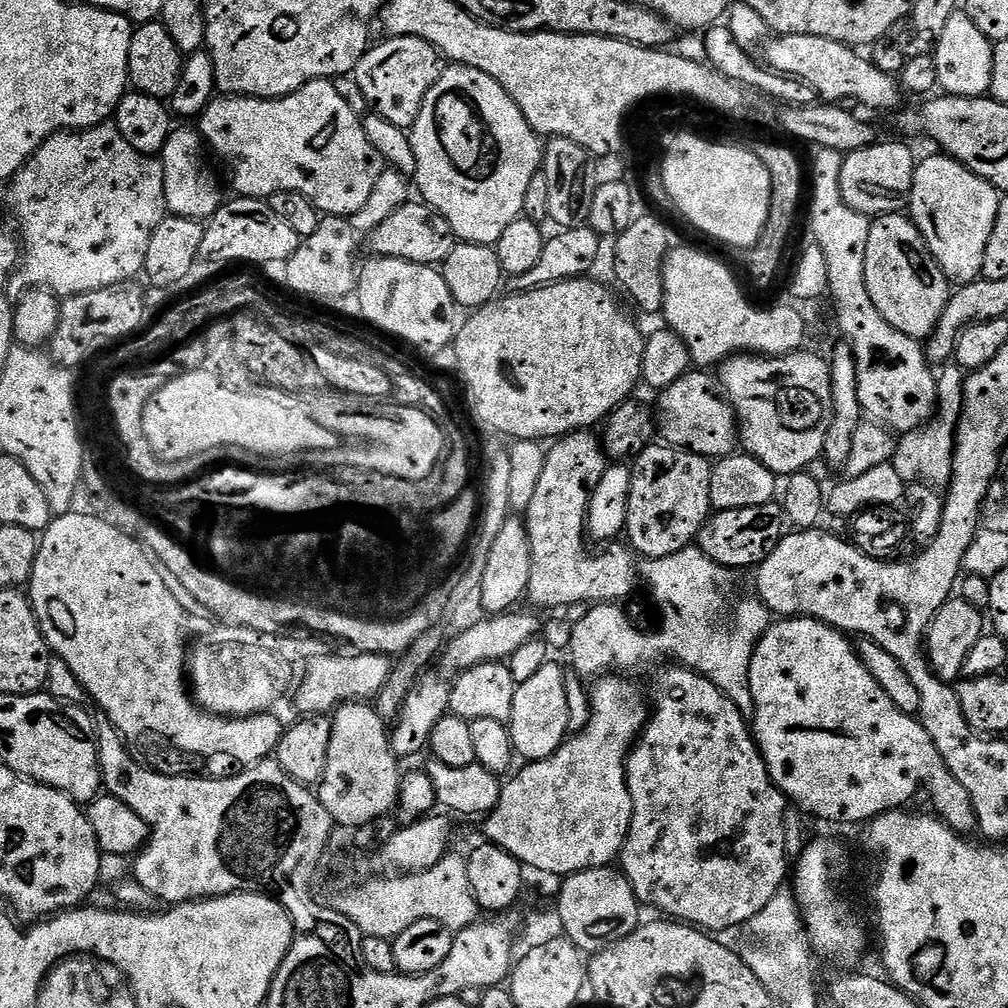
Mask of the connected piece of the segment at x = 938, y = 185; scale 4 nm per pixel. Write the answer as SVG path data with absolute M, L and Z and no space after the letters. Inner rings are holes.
M935 154L919 161L914 174L910 219L928 243L932 257L953 285L973 284L982 276L986 242L994 230L1001 193L989 180L974 174L947 154Z

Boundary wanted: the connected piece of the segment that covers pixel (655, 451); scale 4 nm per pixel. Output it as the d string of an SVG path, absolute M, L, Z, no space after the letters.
M656 442L635 457L631 470L626 529L631 551L644 560L678 555L695 541L714 511L710 502L712 464L709 457Z

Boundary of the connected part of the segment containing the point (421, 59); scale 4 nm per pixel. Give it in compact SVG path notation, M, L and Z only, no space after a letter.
M393 36L381 41L381 44L373 43L360 59L354 79L365 102L372 104L375 115L408 130L418 118L426 94L444 72L446 61L438 49L430 46L430 42L422 42L422 38Z

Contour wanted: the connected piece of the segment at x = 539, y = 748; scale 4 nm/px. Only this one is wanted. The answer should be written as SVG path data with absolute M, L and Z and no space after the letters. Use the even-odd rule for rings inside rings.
M550 662L537 670L527 682L516 685L514 710L510 710L508 733L512 735L512 746L521 761L531 762L550 758L568 739L565 669Z

